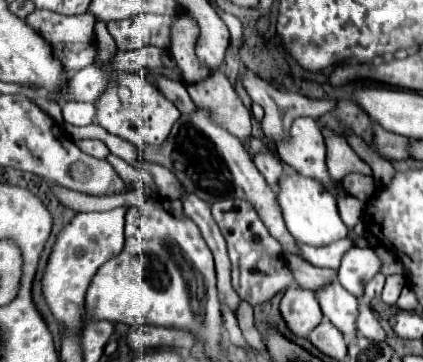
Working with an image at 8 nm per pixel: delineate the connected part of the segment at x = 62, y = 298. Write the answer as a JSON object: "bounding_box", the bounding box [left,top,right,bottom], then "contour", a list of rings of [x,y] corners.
{"bounding_box":[42,207,124,327],"contour":[[[116,207],[104,213],[78,213],[64,229],[58,233],[50,259],[42,277],[42,293],[58,323],[70,327],[80,319],[84,309],[84,293],[90,283],[90,277],[98,271],[98,267],[118,255],[124,247],[124,207]]]}

